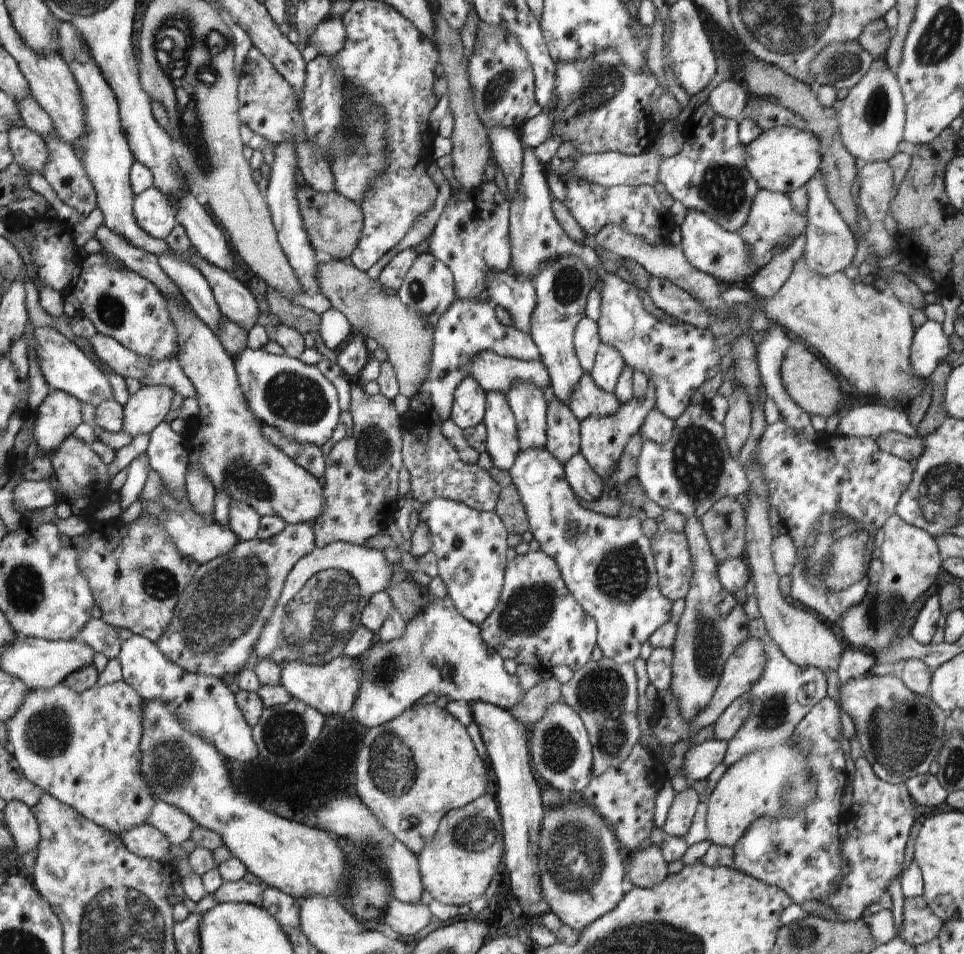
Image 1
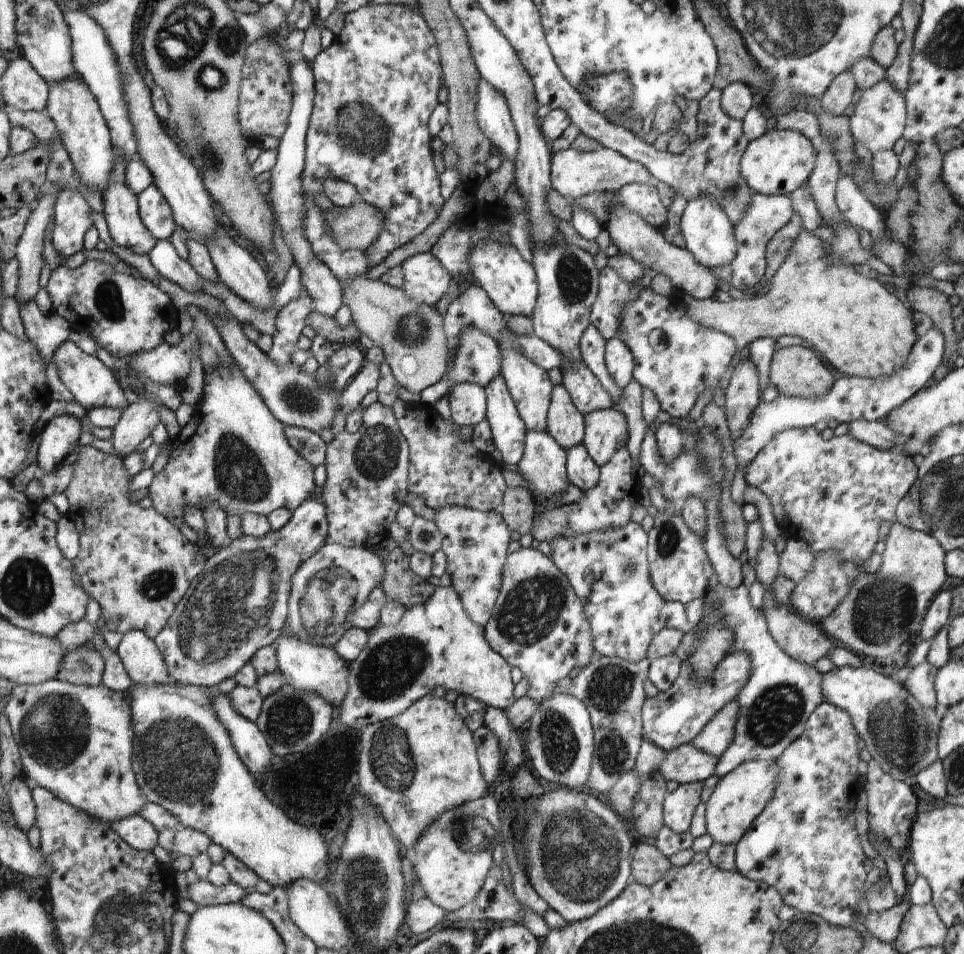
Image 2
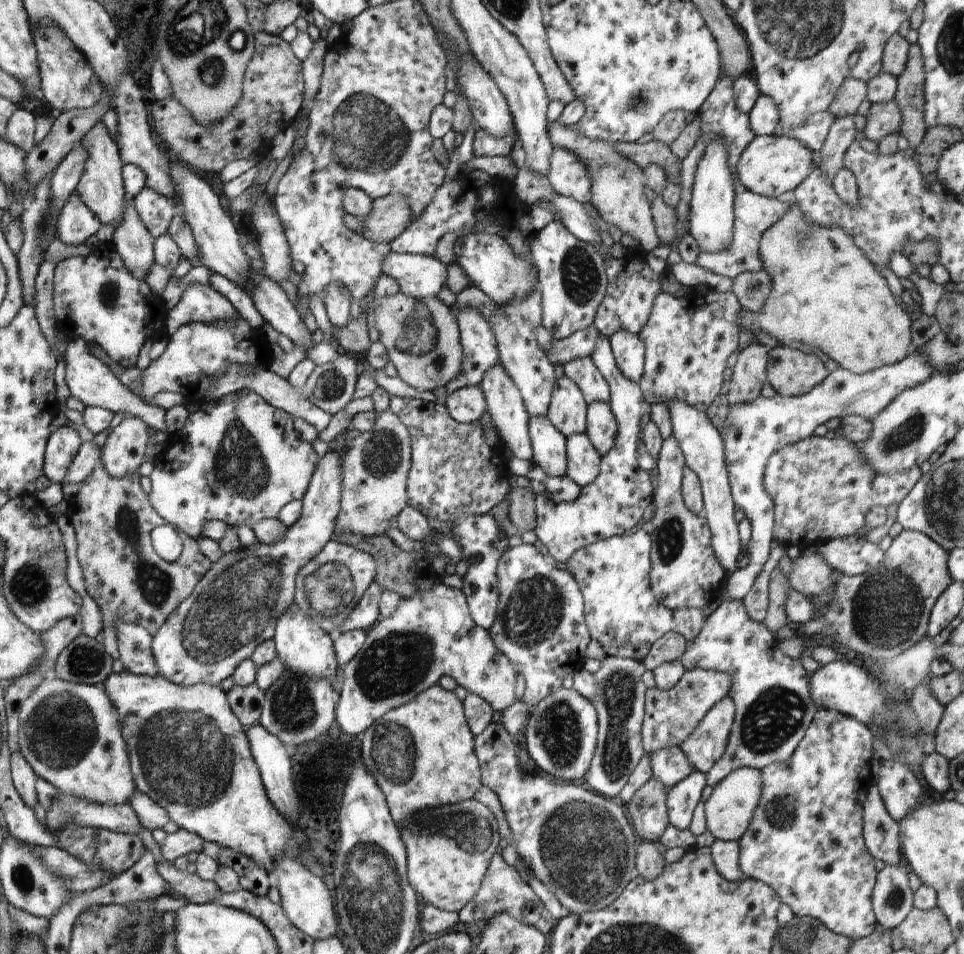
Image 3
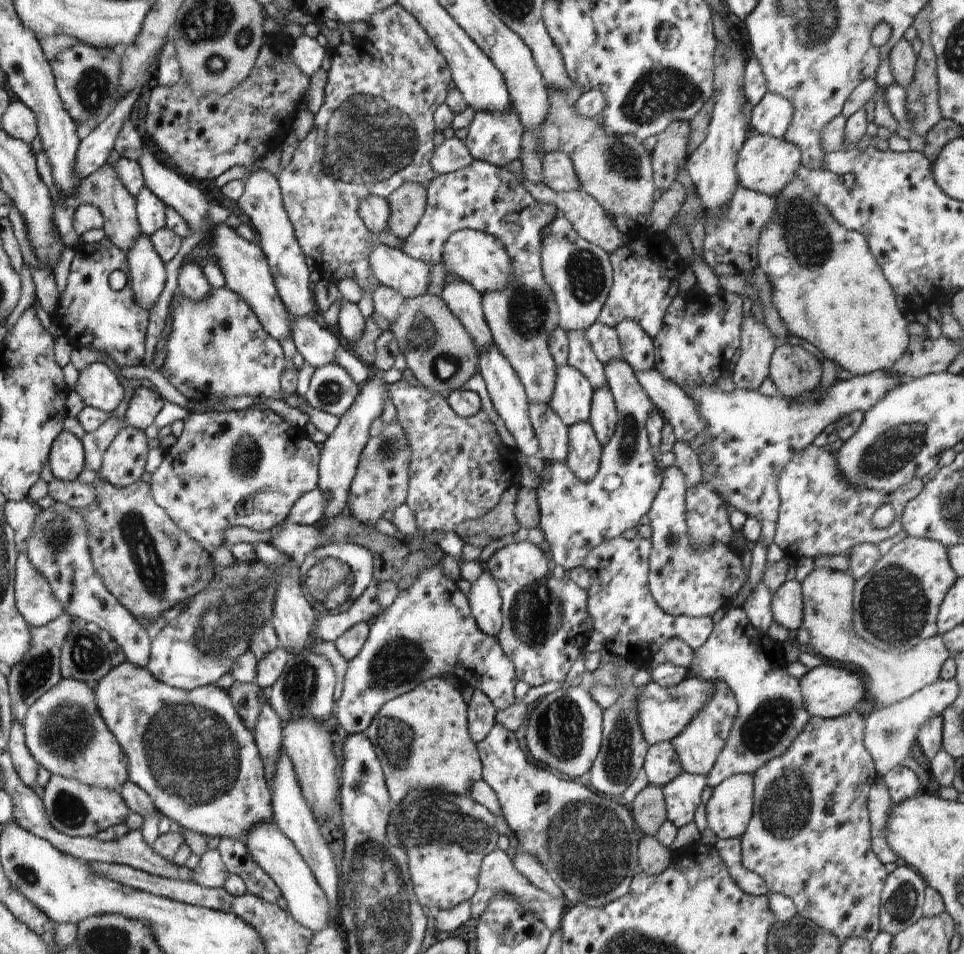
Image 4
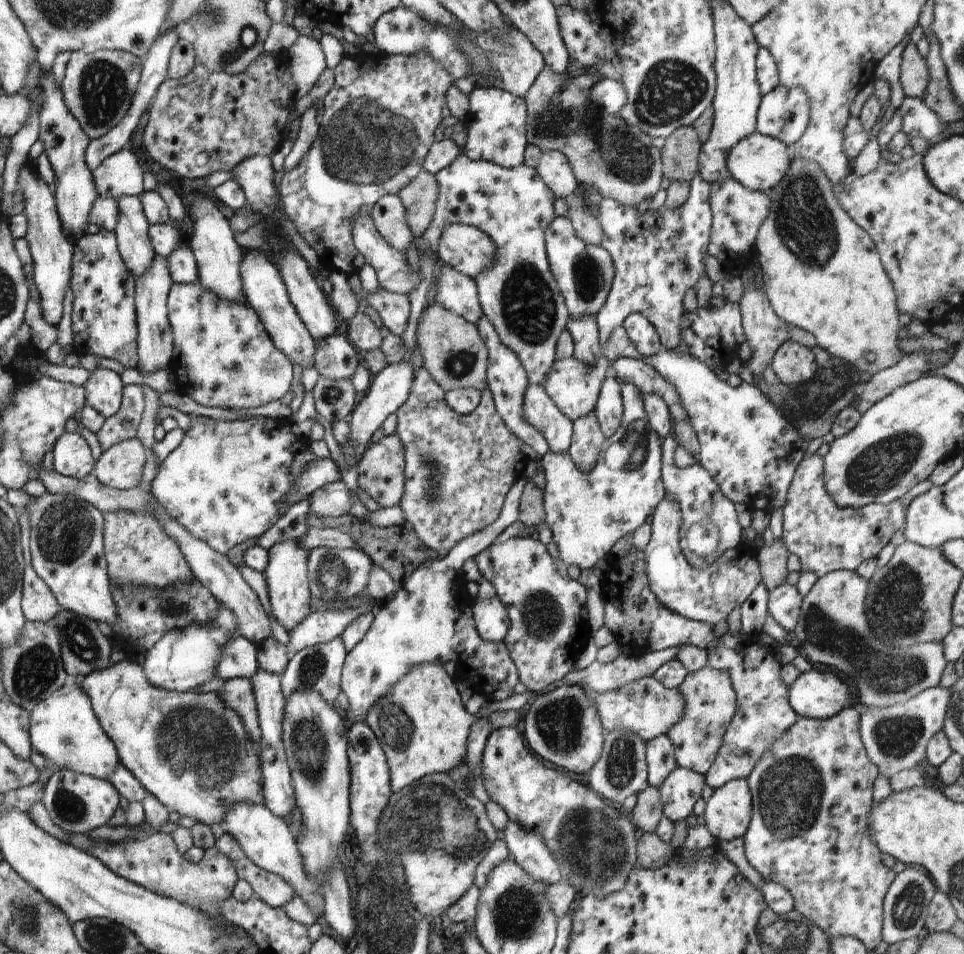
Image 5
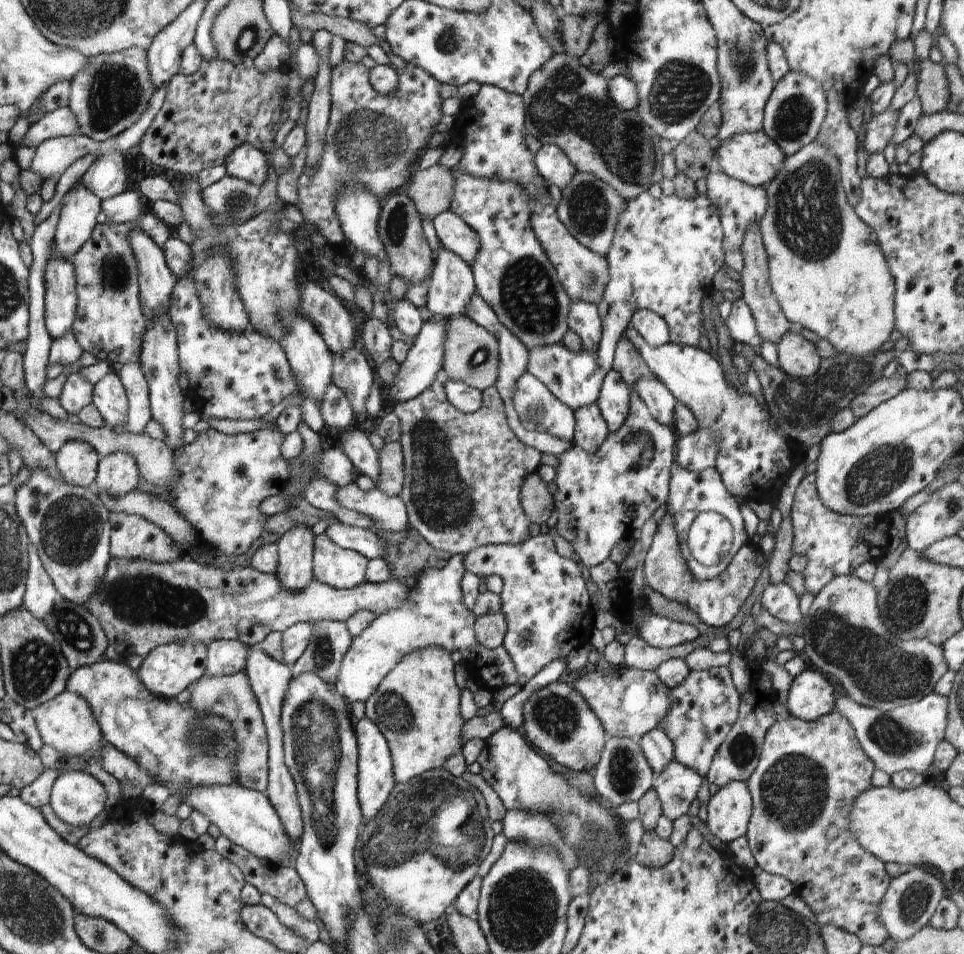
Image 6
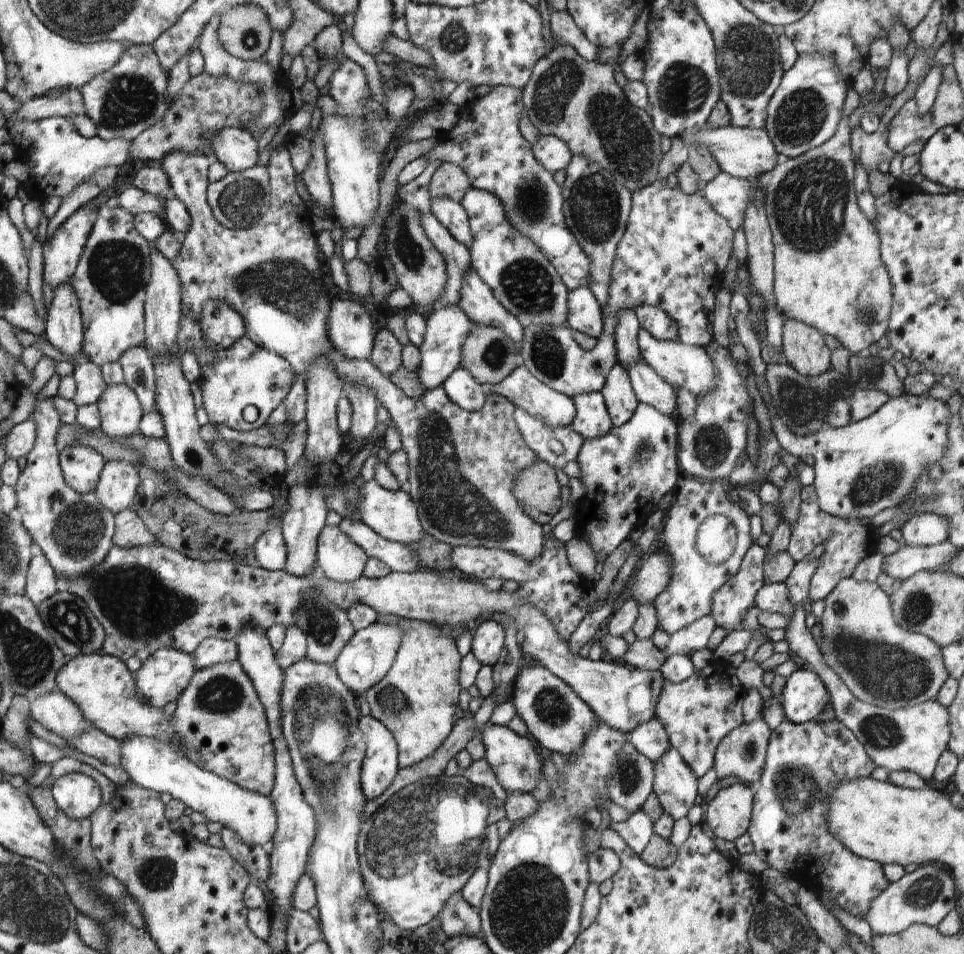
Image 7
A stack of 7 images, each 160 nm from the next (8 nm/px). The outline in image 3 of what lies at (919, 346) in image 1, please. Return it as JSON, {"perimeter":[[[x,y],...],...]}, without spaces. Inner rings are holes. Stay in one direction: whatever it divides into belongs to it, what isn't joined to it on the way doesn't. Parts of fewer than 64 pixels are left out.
{"perimeter":[[[913,350],[904,360],[896,364],[882,366],[861,375],[838,367],[837,370],[829,372],[829,375],[816,386],[816,388],[812,388],[810,392],[797,397],[783,397],[777,394],[777,396],[769,398],[760,395],[752,403],[730,406],[727,416],[727,425],[722,432],[729,485],[735,506],[742,509],[745,517],[751,522],[751,539],[748,541],[745,550],[750,561],[745,568],[736,569],[726,578],[725,591],[732,600],[743,600],[746,594],[750,592],[750,589],[754,586],[754,582],[756,582],[756,577],[760,574],[765,562],[768,560],[770,547],[772,546],[772,541],[774,541],[773,528],[775,508],[772,497],[768,496],[763,483],[766,463],[770,456],[772,456],[772,453],[779,451],[787,444],[798,442],[810,436],[817,426],[828,422],[831,418],[843,419],[848,415],[860,415],[866,420],[871,421],[873,418],[876,418],[876,416],[880,414],[880,411],[883,411],[900,392],[906,390],[906,388],[912,388],[912,386],[916,386],[916,384],[922,384],[922,382],[928,380],[930,376],[936,372],[936,368],[928,362],[928,356],[926,356],[926,354],[922,354],[922,352],[918,352],[918,350]]]}

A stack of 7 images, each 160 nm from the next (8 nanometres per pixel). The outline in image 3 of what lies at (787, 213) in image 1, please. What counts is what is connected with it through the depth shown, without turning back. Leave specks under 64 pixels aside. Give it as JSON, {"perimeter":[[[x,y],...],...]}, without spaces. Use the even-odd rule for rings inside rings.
{"perimeter":[[[739,180],[735,184],[734,200],[734,242],[724,251],[700,252],[698,255],[698,266],[705,268],[708,272],[722,274],[728,278],[736,279],[743,272],[758,272],[763,269],[760,260],[759,242],[762,234],[775,222],[778,222],[784,212],[790,208],[788,198],[768,198],[748,190]]]}

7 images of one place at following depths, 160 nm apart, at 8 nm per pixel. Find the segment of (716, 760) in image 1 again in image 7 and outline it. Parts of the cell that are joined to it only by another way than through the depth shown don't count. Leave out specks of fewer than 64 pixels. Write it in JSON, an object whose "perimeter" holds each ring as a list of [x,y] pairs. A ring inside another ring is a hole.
{"perimeter":[[[648,720],[640,724],[632,733],[627,734],[627,740],[652,763],[663,759],[671,749],[671,742],[660,720]]]}

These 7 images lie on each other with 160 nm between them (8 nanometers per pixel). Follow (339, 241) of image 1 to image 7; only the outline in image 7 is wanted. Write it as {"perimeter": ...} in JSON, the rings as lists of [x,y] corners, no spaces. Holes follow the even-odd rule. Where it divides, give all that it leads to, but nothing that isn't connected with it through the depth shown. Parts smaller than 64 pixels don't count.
{"perimeter":[[[444,162],[430,180],[430,198],[452,198],[463,200],[472,188],[471,178],[459,165]]]}

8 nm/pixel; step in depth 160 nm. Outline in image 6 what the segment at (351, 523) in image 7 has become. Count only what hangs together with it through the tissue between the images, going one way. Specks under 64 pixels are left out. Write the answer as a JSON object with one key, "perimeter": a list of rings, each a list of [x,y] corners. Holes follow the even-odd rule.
{"perimeter":[[[336,521],[328,525],[325,533],[343,549],[356,551],[367,559],[383,558],[383,543],[373,529],[353,527]]]}

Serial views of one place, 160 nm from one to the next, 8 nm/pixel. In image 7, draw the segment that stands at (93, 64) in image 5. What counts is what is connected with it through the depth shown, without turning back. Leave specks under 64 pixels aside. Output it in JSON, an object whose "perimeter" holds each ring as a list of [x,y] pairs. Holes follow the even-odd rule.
{"perimeter":[[[133,45],[115,67],[98,75],[79,89],[86,115],[98,126],[101,140],[135,140],[148,128],[163,122],[170,108],[166,96],[169,71],[164,69],[158,54],[151,45]]]}

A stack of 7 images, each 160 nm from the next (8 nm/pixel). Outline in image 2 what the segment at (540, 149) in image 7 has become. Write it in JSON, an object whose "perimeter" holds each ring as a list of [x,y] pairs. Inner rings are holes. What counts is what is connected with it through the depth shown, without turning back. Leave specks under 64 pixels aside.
{"perimeter":[[[602,145],[594,151],[566,149],[552,156],[552,186],[554,193],[576,200],[588,193],[614,193],[628,183],[652,183],[651,171],[638,161],[631,161]]]}

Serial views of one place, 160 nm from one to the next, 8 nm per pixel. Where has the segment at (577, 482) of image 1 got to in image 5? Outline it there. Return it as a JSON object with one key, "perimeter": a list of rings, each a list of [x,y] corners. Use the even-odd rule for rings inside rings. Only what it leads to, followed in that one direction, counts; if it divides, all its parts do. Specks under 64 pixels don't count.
{"perimeter":[[[586,415],[574,421],[570,453],[582,472],[590,472],[599,463],[604,442],[606,437],[596,415]]]}

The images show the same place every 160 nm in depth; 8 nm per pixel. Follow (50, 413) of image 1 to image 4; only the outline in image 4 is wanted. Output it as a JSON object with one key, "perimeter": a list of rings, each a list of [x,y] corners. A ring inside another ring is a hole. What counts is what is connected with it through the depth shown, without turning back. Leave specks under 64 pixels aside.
{"perimeter":[[[65,431],[55,441],[48,464],[52,467],[52,474],[55,478],[62,481],[74,481],[74,478],[84,470],[83,444],[80,444],[80,440],[78,440],[74,434],[70,434],[70,432]]]}

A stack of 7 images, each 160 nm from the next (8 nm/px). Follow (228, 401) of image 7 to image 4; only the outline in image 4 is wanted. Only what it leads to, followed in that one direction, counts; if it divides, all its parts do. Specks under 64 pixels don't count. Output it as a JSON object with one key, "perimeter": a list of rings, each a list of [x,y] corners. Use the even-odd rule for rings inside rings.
{"perimeter":[[[226,287],[216,288],[206,300],[190,300],[179,293],[172,298],[170,308],[172,321],[165,347],[168,356],[164,370],[160,371],[180,394],[191,401],[213,402],[242,395],[276,400],[286,398],[280,388],[284,368],[282,348],[276,339],[274,352],[266,346],[269,335],[264,332],[254,310],[238,293]]]}

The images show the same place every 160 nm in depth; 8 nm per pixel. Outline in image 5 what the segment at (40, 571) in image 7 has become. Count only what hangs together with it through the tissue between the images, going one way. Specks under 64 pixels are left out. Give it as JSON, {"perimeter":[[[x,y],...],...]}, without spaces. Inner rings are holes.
{"perimeter":[[[28,562],[28,572],[23,572],[23,595],[24,612],[28,612],[28,621],[49,623],[64,609],[31,562]]]}

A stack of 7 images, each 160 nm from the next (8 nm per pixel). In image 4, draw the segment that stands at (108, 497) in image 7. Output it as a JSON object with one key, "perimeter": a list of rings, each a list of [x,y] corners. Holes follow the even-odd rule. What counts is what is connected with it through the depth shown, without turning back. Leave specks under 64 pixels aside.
{"perimeter":[[[126,425],[103,455],[97,478],[118,488],[130,486],[146,471],[149,455],[144,432]]]}

